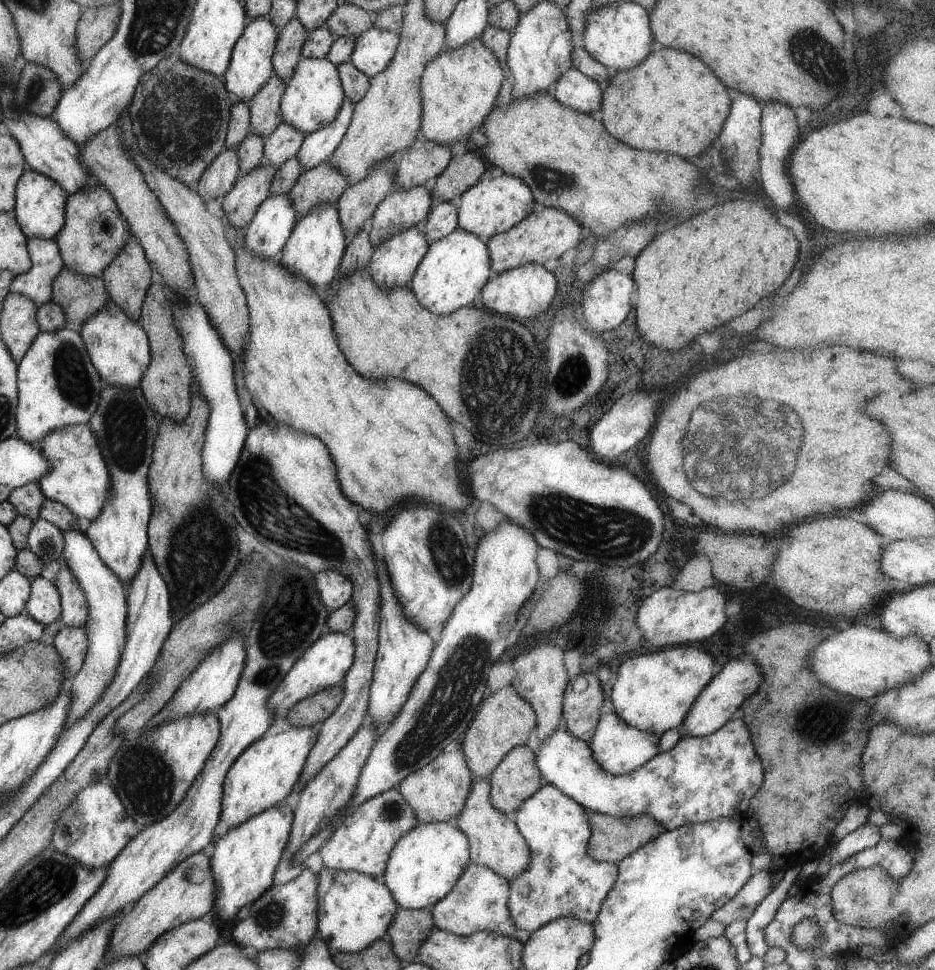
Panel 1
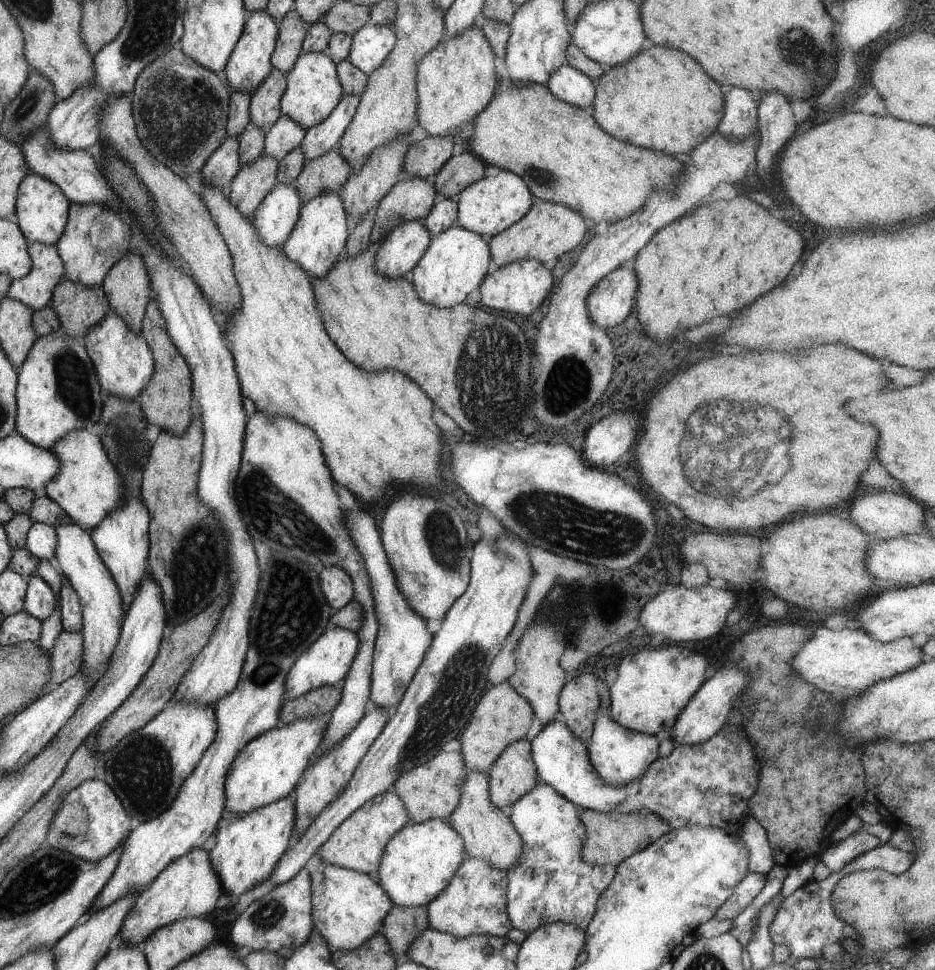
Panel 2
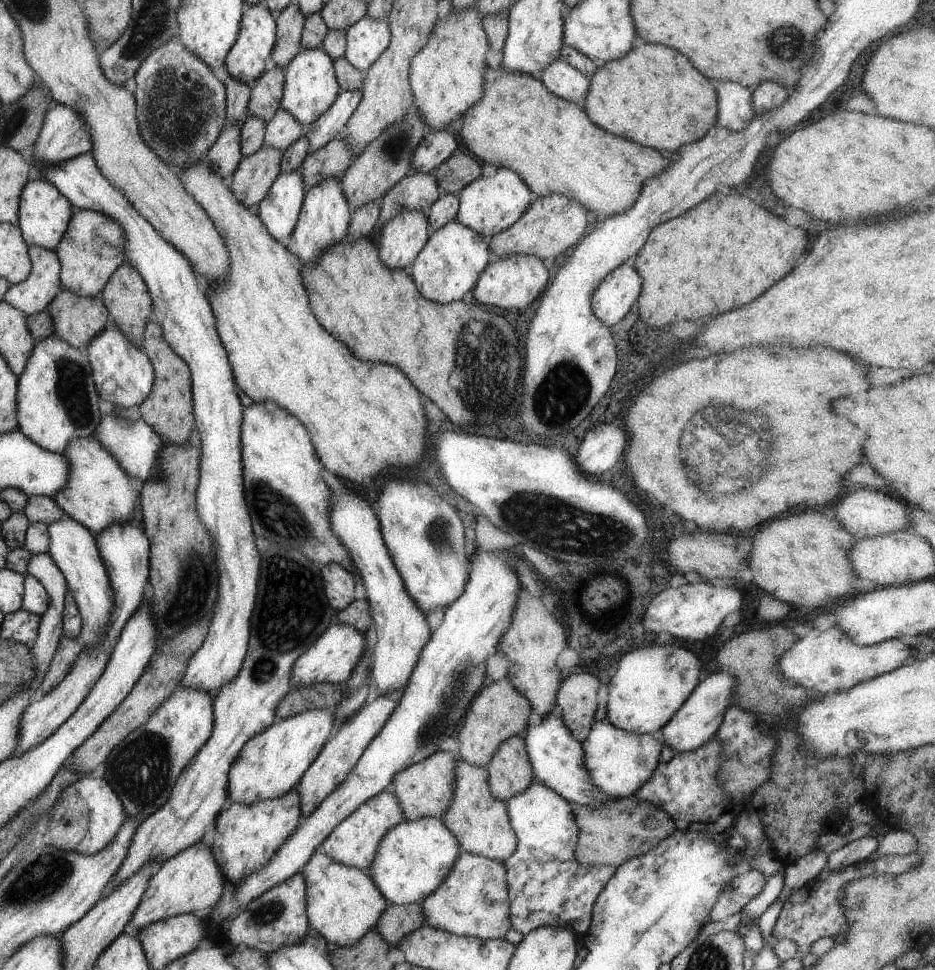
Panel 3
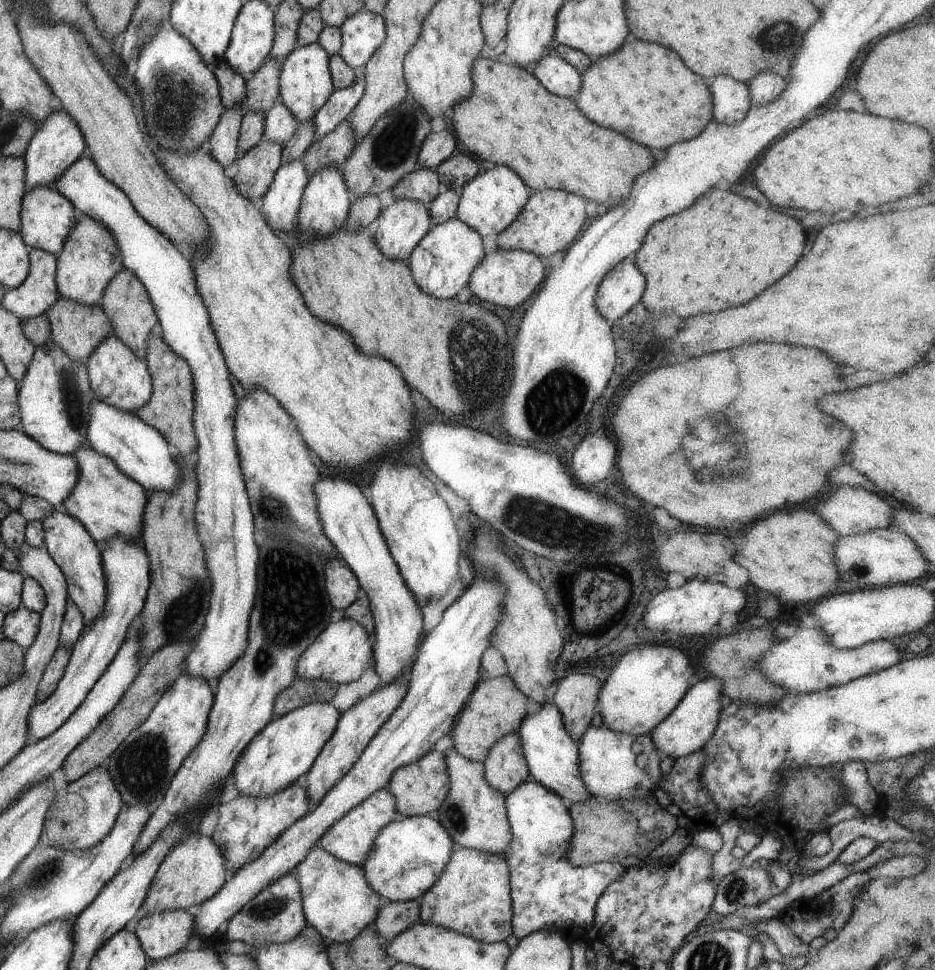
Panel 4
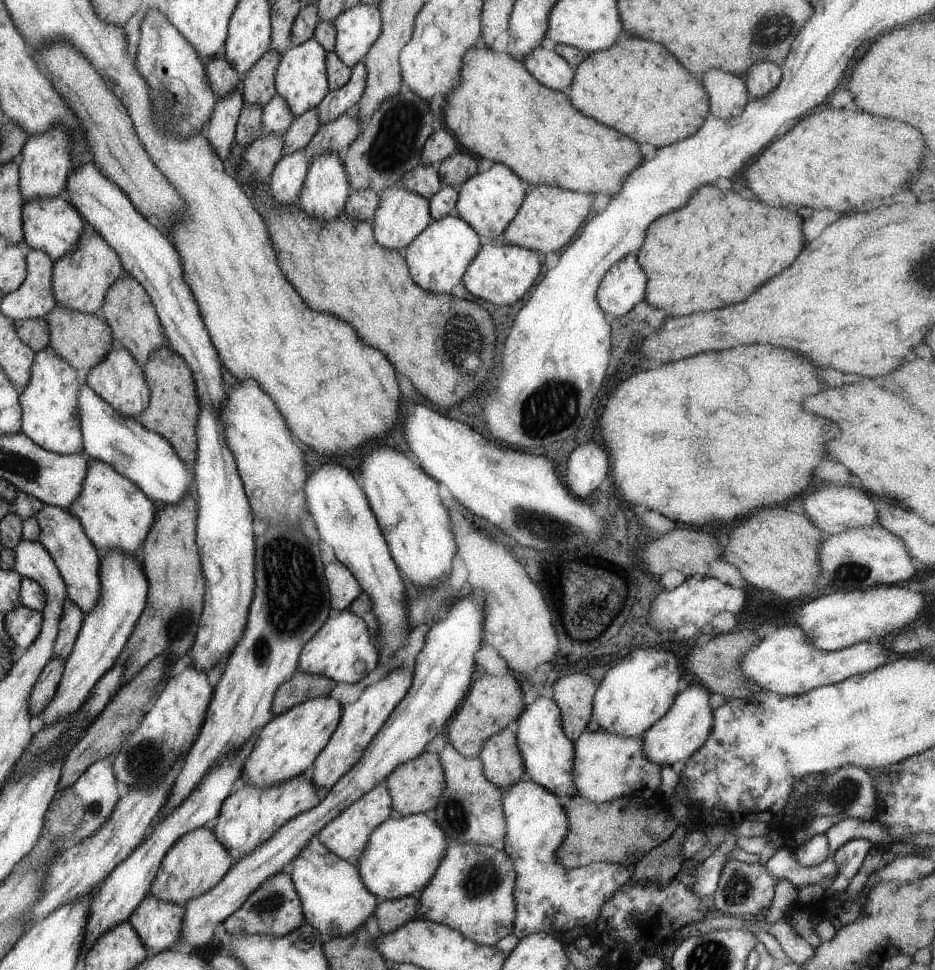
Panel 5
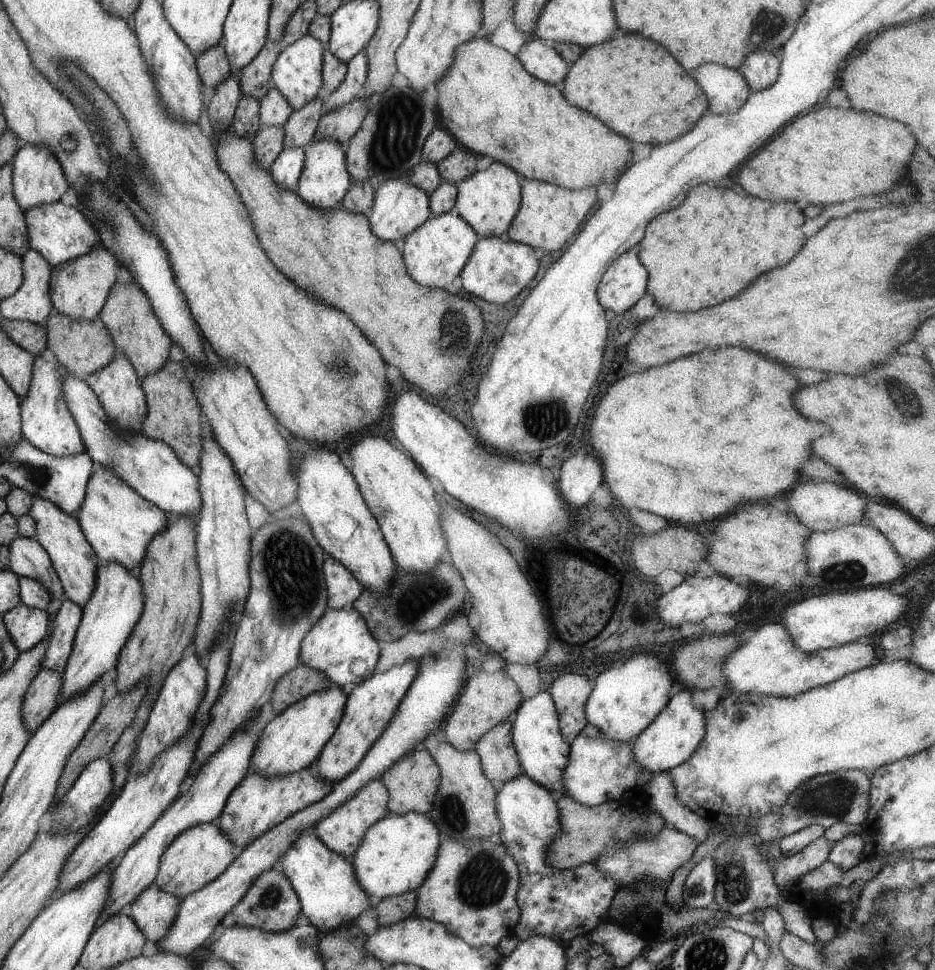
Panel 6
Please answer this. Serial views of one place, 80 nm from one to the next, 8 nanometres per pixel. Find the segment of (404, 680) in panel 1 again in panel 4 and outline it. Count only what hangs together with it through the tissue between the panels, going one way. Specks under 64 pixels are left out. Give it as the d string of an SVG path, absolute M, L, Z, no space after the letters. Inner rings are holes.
M321 476L314 492L325 535L366 592L365 601L370 605L375 626L374 670L380 676L380 684L383 687L397 679L406 679L424 636L423 614L390 554L373 506L358 486L336 477L328 480Z

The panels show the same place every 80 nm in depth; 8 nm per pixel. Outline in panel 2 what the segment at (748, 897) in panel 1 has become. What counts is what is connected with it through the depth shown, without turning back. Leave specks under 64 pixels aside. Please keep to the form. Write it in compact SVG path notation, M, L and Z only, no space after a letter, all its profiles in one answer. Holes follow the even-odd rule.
M748 873L737 885L724 904L716 911L715 918L720 920L734 920L764 888L767 875L762 873Z

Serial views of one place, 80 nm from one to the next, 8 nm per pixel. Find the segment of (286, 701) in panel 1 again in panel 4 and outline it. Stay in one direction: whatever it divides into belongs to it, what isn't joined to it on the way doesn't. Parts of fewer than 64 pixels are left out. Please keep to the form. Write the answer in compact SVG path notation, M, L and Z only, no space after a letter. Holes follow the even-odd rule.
M342 619L336 623L330 623L317 637L316 640L302 653L298 658L295 673L296 678L300 679L320 679L323 681L330 681L336 684L351 683L358 680L364 670L368 667L370 654L372 654L372 644L370 644L368 637L369 633L363 626L350 619Z

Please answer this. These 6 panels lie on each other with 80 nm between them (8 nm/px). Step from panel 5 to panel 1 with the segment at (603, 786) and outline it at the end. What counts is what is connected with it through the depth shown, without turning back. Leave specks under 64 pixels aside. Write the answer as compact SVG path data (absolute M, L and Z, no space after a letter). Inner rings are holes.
M615 711L601 713L596 732L589 742L589 747L592 749L596 762L611 775L634 772L660 752L658 736L628 725Z

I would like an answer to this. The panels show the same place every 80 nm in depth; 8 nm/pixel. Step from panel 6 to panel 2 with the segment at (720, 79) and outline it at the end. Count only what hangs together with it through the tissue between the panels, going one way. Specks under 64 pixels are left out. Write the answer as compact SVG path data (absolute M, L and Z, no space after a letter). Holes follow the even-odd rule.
M730 88L724 97L724 112L717 132L725 137L741 141L757 132L759 92Z

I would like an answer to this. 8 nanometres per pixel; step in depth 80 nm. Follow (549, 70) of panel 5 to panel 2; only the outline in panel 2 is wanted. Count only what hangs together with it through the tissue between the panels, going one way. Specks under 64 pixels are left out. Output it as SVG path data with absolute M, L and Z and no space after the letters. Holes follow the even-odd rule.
M564 64L550 75L547 87L558 100L590 110L593 106L597 86L583 72Z

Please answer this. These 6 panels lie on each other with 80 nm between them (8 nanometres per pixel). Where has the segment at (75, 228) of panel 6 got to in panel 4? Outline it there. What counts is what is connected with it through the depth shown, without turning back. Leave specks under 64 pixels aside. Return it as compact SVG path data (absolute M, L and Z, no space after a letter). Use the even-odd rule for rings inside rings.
M52 186L31 188L23 196L22 226L20 234L28 249L44 249L57 255L63 250L68 236L78 223L78 211L63 194Z

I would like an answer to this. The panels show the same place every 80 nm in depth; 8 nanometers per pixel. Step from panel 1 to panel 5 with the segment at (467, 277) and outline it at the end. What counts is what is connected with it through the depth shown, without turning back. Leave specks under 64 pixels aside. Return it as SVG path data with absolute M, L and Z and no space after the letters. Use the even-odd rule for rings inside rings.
M448 215L433 221L407 247L404 258L410 274L420 288L433 293L450 294L454 286L463 282L468 265L480 252L479 234L460 217Z

